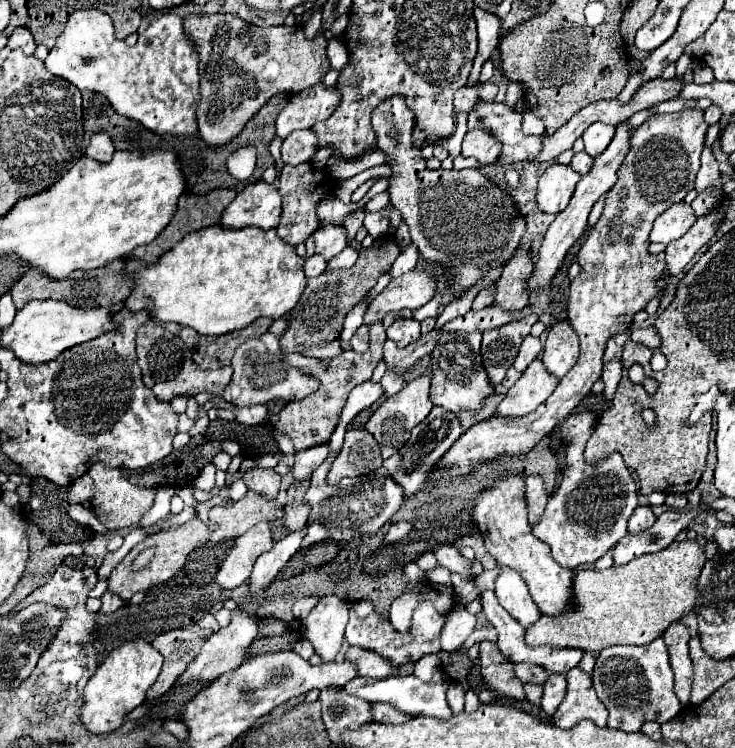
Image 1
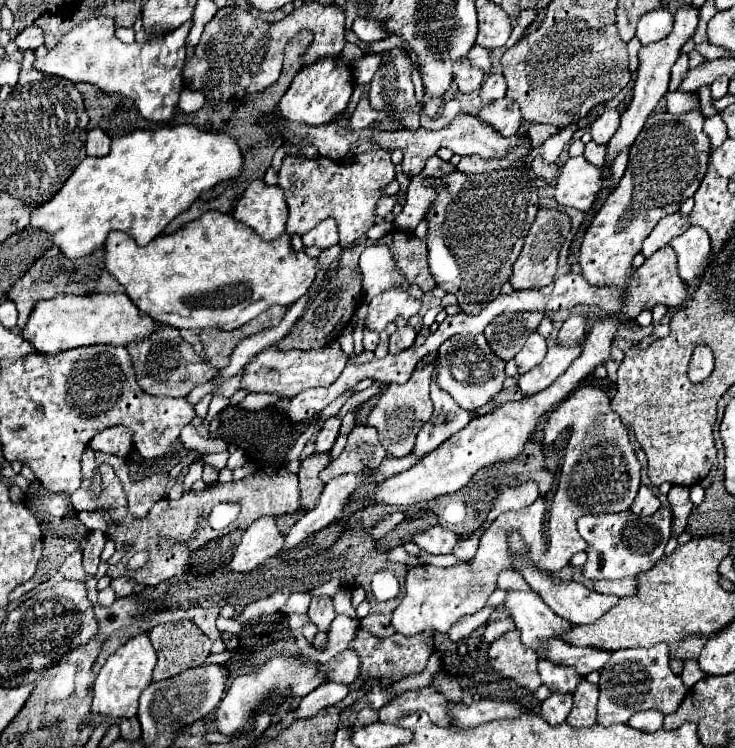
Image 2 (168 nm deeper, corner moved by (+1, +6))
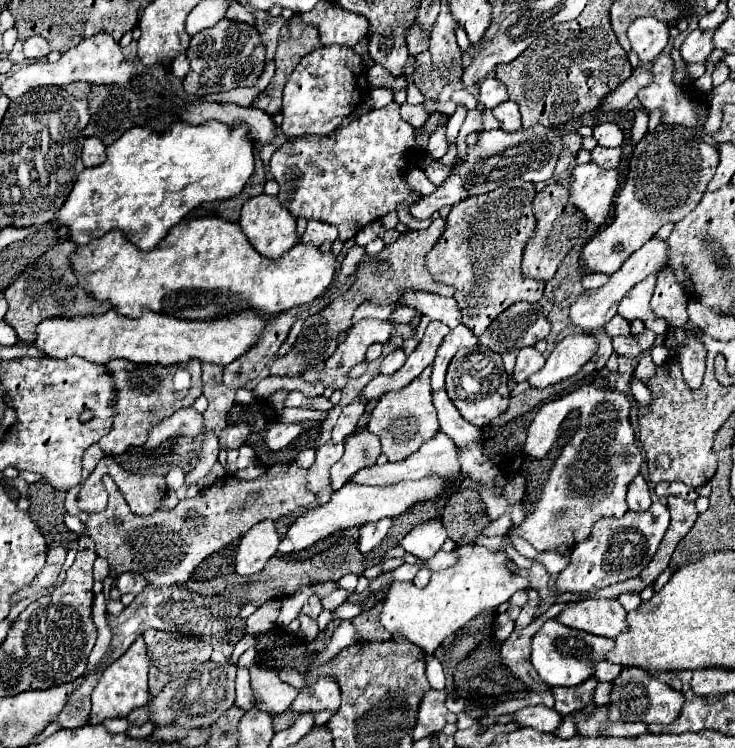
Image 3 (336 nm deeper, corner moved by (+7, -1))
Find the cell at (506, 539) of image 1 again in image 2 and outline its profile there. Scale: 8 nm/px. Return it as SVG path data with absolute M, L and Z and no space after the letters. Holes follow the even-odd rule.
M513 533L511 537L511 551L515 553L515 561L519 561L519 569L521 569L521 575L525 577L525 581L531 585L533 591L537 591L541 595L541 599L563 619L575 623L575 625L589 625L589 623L595 623L597 619L601 619L611 607L615 607L619 603L619 597L617 595L601 595L601 593L595 593L595 591L589 591L583 583L575 583L575 581L561 581L561 579L555 579L553 575L549 573L539 573L539 569L531 569L531 565L527 565L527 561L523 561L523 539Z

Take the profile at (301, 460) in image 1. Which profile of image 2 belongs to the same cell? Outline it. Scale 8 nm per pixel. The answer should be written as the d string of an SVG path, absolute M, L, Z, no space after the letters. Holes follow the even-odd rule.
M331 417L331 419L323 425L323 429L321 429L321 433L319 433L317 441L315 441L315 453L331 451L333 443L335 443L335 439L337 439L337 435L339 435L339 427L341 427L341 417Z

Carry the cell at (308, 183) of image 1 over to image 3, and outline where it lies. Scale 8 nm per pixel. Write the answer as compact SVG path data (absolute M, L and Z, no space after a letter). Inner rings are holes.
M391 102L337 128L329 136L291 138L269 162L279 184L279 200L283 200L291 216L333 224L339 228L341 242L351 240L365 224L393 212L397 204L413 204L419 198L403 182L405 172L417 166L413 132L401 120L399 104Z

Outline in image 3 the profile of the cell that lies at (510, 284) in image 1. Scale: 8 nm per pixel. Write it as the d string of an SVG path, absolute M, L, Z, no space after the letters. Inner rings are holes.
M569 178L555 182L555 184L551 182L541 192L537 192L537 196L533 200L533 214L537 218L537 224L535 224L533 240L529 240L529 244L525 246L525 252L523 252L521 270L523 270L525 278L549 282L553 278L557 266L565 258L565 254L575 246L577 238L583 234L579 230L585 230L585 228L581 228L581 224L585 224L587 218L575 206L571 206L571 202L567 200L569 198L567 184L569 184Z

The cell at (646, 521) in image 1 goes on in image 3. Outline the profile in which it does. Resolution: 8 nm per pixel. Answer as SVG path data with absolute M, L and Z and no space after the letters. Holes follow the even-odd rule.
M637 476L627 490L627 504L629 510L633 512L645 512L651 506L651 496L649 496L649 486L643 476Z

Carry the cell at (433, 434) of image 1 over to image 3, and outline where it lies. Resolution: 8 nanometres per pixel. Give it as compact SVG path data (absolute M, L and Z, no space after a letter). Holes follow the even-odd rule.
M463 324L455 326L441 342L441 346L437 348L437 356L431 364L433 372L431 372L431 390L437 392L445 386L445 372L447 366L451 362L451 358L457 354L457 350L461 348L475 348L477 346L477 336L473 332L469 332Z

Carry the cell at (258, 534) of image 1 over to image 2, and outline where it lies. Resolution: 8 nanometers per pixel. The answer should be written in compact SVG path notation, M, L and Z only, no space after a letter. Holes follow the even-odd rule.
M259 517L249 529L241 533L239 543L233 549L229 569L247 573L257 565L265 563L269 557L277 555L283 547L285 537L279 533L273 517Z

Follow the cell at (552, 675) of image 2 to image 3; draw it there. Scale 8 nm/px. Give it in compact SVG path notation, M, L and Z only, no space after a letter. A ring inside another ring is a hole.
M589 678L583 684L577 684L573 688L551 688L555 698L555 710L559 714L571 714L577 708L583 708L591 700L595 686L597 686L597 680Z

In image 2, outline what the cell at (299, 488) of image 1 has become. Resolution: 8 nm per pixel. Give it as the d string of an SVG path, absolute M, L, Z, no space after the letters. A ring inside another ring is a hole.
M313 453L305 461L301 461L299 467L299 487L301 487L301 509L309 511L319 503L319 497L323 493L323 483L319 479L319 473L331 463L329 453Z

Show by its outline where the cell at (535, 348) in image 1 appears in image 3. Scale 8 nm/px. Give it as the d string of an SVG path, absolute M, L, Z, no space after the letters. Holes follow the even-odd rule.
M529 346L529 348L521 348L519 354L517 354L517 362L515 362L515 370L513 370L513 378L517 382L525 382L533 372L541 370L545 364L545 356Z

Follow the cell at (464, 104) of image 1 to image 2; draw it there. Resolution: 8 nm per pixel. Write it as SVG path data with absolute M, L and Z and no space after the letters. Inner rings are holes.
M464 57L455 62L453 79L462 93L469 94L481 88L484 81L484 73L477 67L471 67L469 59Z

